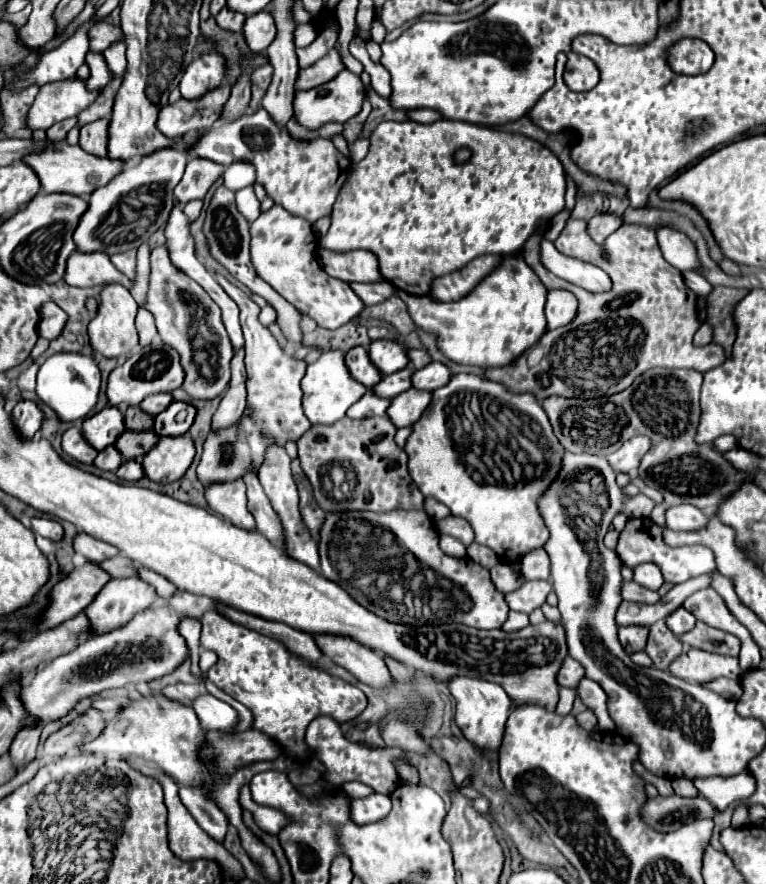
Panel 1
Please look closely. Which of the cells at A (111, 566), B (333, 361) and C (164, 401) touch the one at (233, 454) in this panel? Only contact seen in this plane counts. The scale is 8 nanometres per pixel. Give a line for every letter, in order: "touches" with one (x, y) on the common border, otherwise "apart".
A: apart
B: touches (303, 394)
C: apart

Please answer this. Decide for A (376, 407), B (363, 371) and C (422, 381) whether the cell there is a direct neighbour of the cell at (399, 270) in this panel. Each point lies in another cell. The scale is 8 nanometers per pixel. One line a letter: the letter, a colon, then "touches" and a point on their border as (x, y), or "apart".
A: apart
B: apart
C: apart

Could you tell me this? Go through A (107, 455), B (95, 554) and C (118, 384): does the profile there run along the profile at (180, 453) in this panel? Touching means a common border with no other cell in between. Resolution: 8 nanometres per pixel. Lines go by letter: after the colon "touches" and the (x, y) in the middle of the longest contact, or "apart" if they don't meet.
A: apart
B: apart
C: apart

